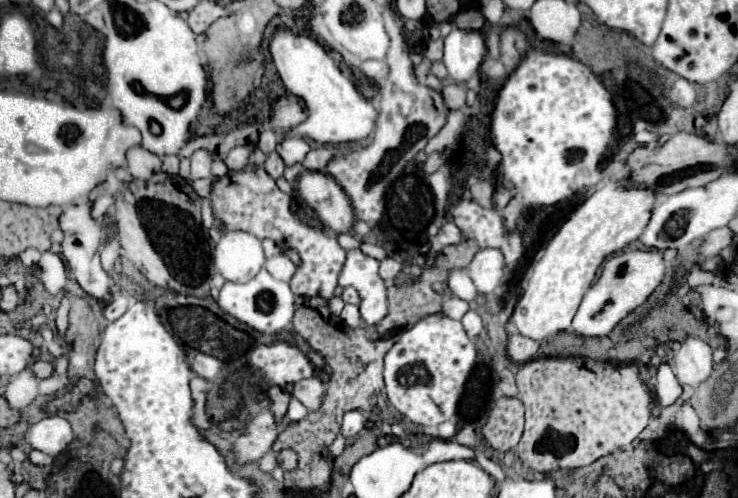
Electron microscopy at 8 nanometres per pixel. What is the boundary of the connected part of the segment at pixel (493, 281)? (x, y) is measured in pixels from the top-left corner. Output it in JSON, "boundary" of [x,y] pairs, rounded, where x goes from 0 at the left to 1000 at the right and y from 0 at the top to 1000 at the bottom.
{"boundary":[[[653,498],[634,534],[634,550],[650,590],[669,586],[683,558],[683,510],[675,498]]]}

